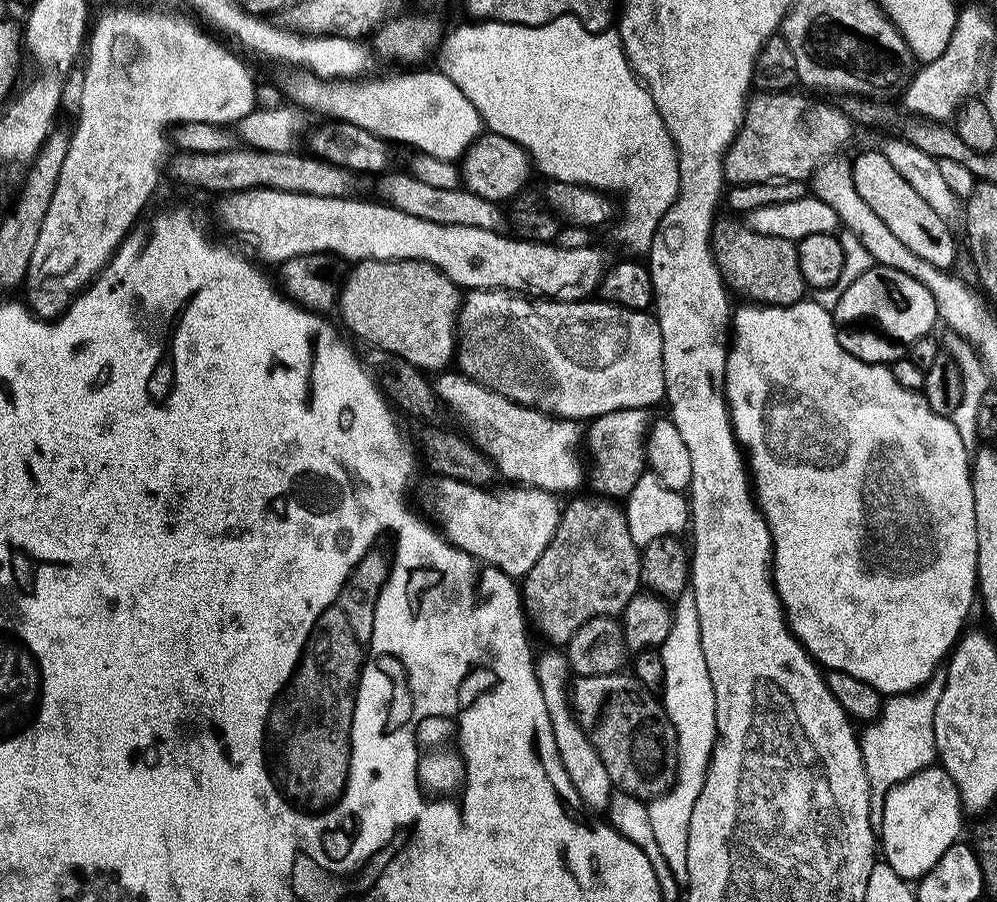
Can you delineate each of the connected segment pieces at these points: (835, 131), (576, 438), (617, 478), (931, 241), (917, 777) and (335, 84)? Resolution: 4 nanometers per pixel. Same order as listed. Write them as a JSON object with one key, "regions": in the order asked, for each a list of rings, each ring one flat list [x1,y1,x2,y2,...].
{"regions":[[[760,90,749,99,745,127,724,156,724,179,729,185,767,180,807,181,820,165,839,153,839,148,847,146,854,130,851,118,835,103,819,104,797,92]],[[456,370,439,373,434,387,440,403,452,407,464,419,471,442,496,465,497,473,505,476,508,482,561,494,576,489,583,478,585,481,586,470,575,450,582,442,582,428,577,421,562,420,528,408]],[[627,408,614,410,610,414,597,416,586,430,586,446,592,455,592,470,590,466,590,482,592,478,593,493,604,498,611,498,617,502,623,501,638,486,638,478,642,478,648,468,648,433,654,423,653,413,646,408]],[[883,151,864,152,857,160,851,161,851,166,854,186,858,194,862,194,862,202,866,202,866,206,870,206,870,210,874,210,874,214,878,214,886,226,890,226,894,238,899,238,903,244,910,246,910,250,914,250,914,254,932,264,943,262,948,265,955,262,956,240,948,229,951,228,949,221,943,220,920,197,918,190,914,190,914,186,910,186,910,182,906,182,906,178,902,178,894,166,890,166]],[[933,766,906,778,901,784,895,784,882,799,884,813,878,818,878,844,882,849,883,863,889,864,894,874,901,876,905,882,919,881,934,866,934,862,938,862,938,858,942,858,942,854,946,854,946,850,961,839,960,827,964,824,966,813,960,803,958,786,954,786,954,778,945,768]],[[404,70,401,76,384,76,381,80,368,80,369,78,332,78,332,81,320,80,319,75,316,74,304,74,301,80,292,80,288,84,288,92,293,96,295,103,299,107,305,110,311,110,313,108,316,112,325,112,325,117,331,118,332,120,344,120,347,123,353,123,354,126,360,126,363,130,368,130,380,136,381,139,387,142,394,142,397,140,400,144,410,144,417,153,424,153,426,155,432,155,434,158,444,159,449,161,459,161,463,157,464,153,468,151,470,145,472,145,476,137,481,135,482,132,482,121,480,118,480,111,470,102,470,98,466,98,466,94,462,94,462,90,458,90,458,86,454,86,454,82,449,76,442,70,436,70,436,72,412,72,416,70]]]}

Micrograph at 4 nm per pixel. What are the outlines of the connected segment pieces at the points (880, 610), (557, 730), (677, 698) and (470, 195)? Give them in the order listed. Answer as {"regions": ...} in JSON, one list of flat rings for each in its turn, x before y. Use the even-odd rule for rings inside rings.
{"regions":[[[805,298,797,304,773,306,770,304,757,304,755,302,741,303,741,308,735,309,730,320,730,347,728,361,726,362,726,382,724,392,728,395,728,413,732,415,732,429,736,431,736,438,740,442,741,449,746,453,750,479,754,485,754,495,759,503,761,512,764,513,768,529,772,535,772,583,776,586,776,592,780,595,780,601,784,607,784,616,788,619,788,626,792,633,800,639,800,644,808,652,808,655,817,664,833,672,845,672,854,678,862,678,862,682,870,682,874,690,878,690,885,697,898,696,906,692,914,692,924,687,933,676,937,675,936,668,945,663,946,657,955,649,956,641,965,631,964,623,968,620,968,611,972,608,972,599,978,596,976,582,976,555,978,554,978,534,976,533,976,519,974,518,974,490,972,489,972,465,970,454,963,445,963,439,955,429,954,421,942,414,934,414,930,406,924,400,920,392,906,390,906,386,898,386,891,367,882,364,867,364,858,358,854,358,838,342,836,337,836,322,832,318,829,309,817,304,815,299]],[[548,646,544,653,535,657,536,677,542,690,542,698,546,701,546,712,550,714,550,728,554,730,554,742,558,745,558,754,562,758,562,766,578,794,589,810,607,809,614,791,610,774,606,774,606,762,594,750,590,738,582,730,576,712,572,708,570,695,570,667,568,657,559,647]],[[691,591,681,593,674,604,672,629,660,648,662,666,666,666,666,678,662,689,662,703,676,731,678,742,678,766,676,782,664,796,647,801,650,823,658,850,670,866,677,882,688,879,686,870,686,842,690,838,690,814,702,786,706,782,708,763,712,760,712,746,716,743,716,703,710,674,706,670,706,658,702,654,702,642,698,630,698,610,694,606]],[[408,170,402,172,385,171,375,177,376,188,380,191,379,199,402,210,406,214,414,214,414,218,422,218,426,222,438,222,446,226,470,226,478,230,497,231,505,223,502,208,495,200,487,200,474,194,467,186,457,186,454,189,439,189,420,182]]]}

